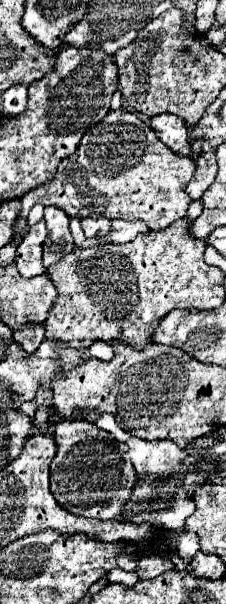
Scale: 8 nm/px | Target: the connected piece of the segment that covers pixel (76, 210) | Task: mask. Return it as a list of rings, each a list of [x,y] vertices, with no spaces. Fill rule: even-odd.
[[[111,110],[99,124],[83,134],[75,156],[63,160],[47,184],[33,188],[21,198],[23,206],[17,224],[23,228],[31,206],[39,202],[43,206],[57,206],[77,218],[105,216],[111,220],[143,220],[151,230],[163,230],[185,216],[191,204],[185,186],[193,174],[195,162],[191,156],[171,152],[135,114]]]

